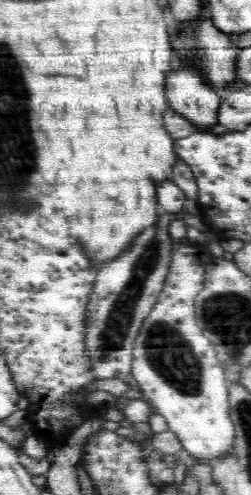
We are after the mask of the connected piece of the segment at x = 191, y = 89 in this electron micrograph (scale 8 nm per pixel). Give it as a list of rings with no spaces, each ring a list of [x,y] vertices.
[[[172,70],[165,83],[170,108],[191,122],[200,133],[211,132],[219,124],[220,95],[216,94],[199,72]]]

